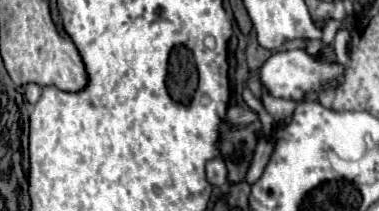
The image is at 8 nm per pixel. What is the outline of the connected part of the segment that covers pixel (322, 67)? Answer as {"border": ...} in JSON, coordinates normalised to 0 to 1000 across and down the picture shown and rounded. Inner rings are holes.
{"border":[[[858,227],[858,284],[831,284],[805,237],[763,237],[763,246],[731,246],[720,256],[683,332],[689,398],[715,455],[731,464],[763,464],[763,474],[799,474],[799,455],[821,427],[842,436],[852,408],[873,398],[884,408],[900,370],[905,313],[884,303],[884,256],[873,227]]]}

